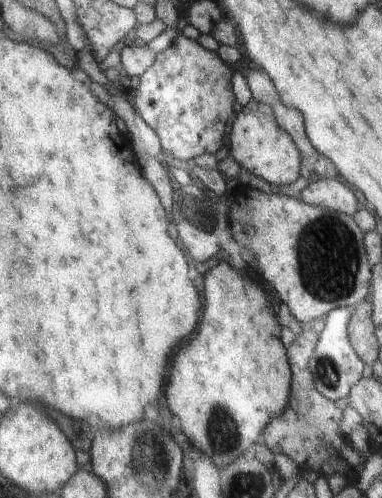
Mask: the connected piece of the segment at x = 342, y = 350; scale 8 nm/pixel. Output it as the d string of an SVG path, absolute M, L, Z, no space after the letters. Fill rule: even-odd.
M337 308L328 313L324 318L323 331L321 331L320 343L317 344L316 352L309 361L315 378L316 388L329 401L336 402L343 397L348 397L352 388L361 380L364 361L361 361L360 354L355 350L349 339L349 322L352 320L352 313L355 308Z

